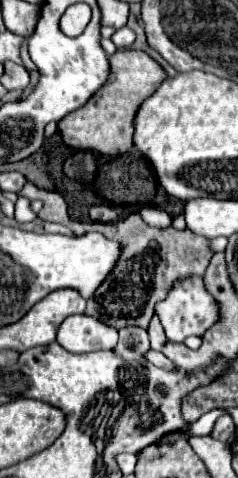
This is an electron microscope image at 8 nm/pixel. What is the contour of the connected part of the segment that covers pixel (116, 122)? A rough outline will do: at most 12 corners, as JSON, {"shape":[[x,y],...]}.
{"shape":[[116,50],[106,84],[58,122],[70,148],[132,150],[136,106],[166,74]]}

